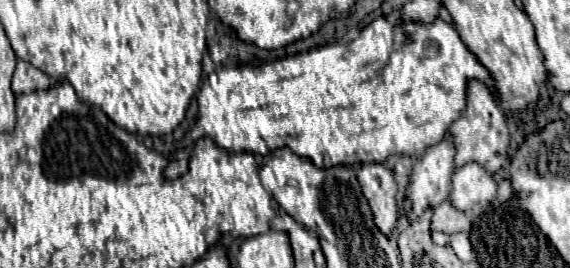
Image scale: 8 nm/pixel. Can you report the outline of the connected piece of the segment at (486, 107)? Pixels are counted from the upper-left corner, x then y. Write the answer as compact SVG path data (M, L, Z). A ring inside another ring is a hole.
M469 81L467 89L467 109L465 113L453 121L445 133L445 137L455 143L455 167L463 167L465 163L481 163L491 175L499 171L507 161L507 147L509 147L509 129L505 125L505 115L495 103L491 91L479 83Z

